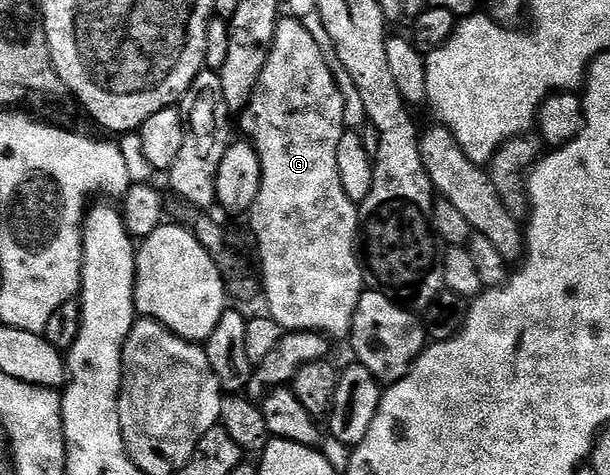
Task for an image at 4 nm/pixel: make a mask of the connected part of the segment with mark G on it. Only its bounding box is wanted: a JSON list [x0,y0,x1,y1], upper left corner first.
[239,17,363,341]

